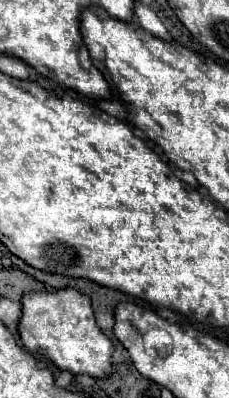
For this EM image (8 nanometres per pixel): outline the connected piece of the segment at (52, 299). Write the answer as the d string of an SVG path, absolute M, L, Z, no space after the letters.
M78 290L32 292L22 298L22 320L18 324L22 344L32 352L52 360L52 364L70 374L88 374L106 378L112 374L112 342L96 324L92 302Z

